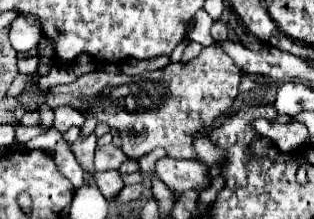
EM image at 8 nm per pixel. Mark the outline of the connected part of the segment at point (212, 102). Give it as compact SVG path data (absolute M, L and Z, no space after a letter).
M204 47L192 63L170 63L162 71L144 75L126 73L86 73L74 83L56 85L54 89L40 91L38 83L26 85L18 103L26 111L38 111L40 105L56 109L70 105L76 111L88 115L94 113L98 123L114 127L122 135L122 149L130 159L140 159L152 149L166 149L166 157L172 159L196 159L192 141L198 137L202 127L212 125L220 115L226 115L238 96L241 71L234 73L233 62L220 47Z

